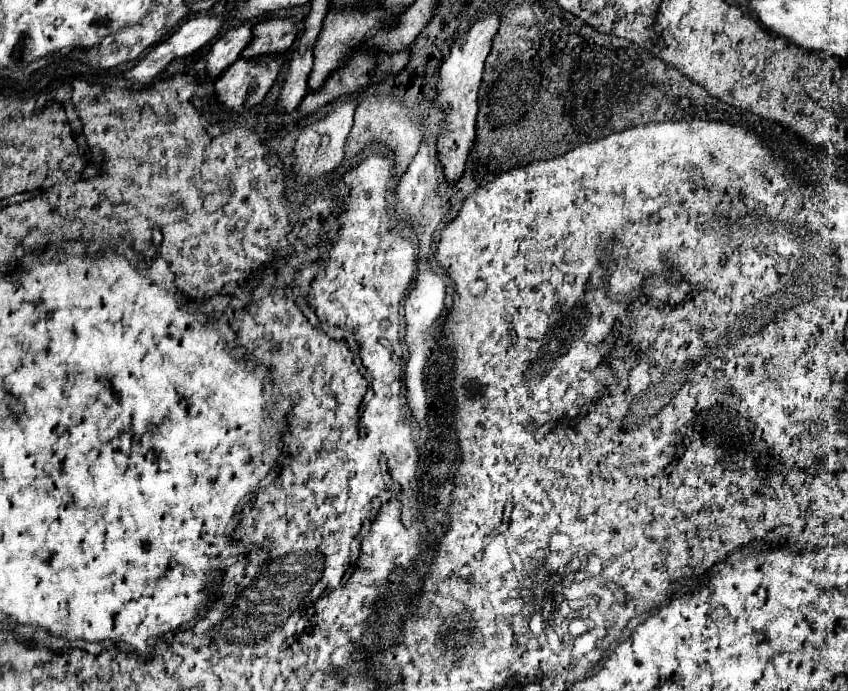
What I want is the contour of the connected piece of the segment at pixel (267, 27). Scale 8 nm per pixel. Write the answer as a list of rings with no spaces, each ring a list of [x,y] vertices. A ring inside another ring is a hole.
[[[270,18],[254,24],[254,38],[242,52],[242,58],[256,58],[264,54],[286,52],[296,40],[296,26],[290,18]]]

